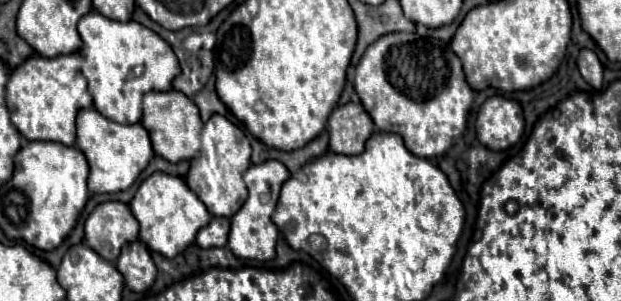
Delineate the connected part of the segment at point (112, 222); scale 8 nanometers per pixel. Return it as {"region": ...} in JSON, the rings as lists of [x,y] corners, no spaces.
{"region":[[[110,200],[92,210],[86,218],[84,232],[84,242],[88,242],[92,250],[98,250],[98,254],[110,262],[116,262],[120,248],[126,242],[138,240],[138,220],[128,204]]]}

